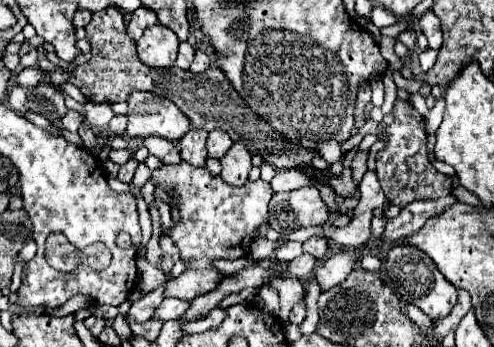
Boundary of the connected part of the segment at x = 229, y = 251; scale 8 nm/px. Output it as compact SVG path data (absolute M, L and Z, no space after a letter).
M181 161L179 165L163 165L161 169L153 171L151 181L155 185L159 185L161 189L165 189L179 209L181 223L173 225L169 237L177 243L177 247L181 251L181 259L185 259L189 263L189 267L199 267L197 265L199 261L193 261L193 259L239 259L239 257L249 255L249 247L251 247L257 227L267 223L267 219L269 219L267 205L269 205L273 193L271 193L271 185L261 179L255 183L247 181L243 187L231 187L221 177L209 175L209 171L205 167L193 167L185 161Z

